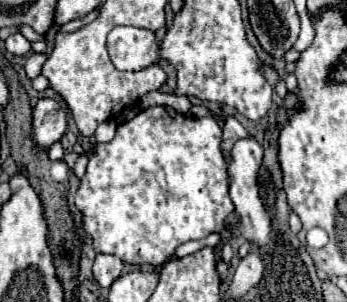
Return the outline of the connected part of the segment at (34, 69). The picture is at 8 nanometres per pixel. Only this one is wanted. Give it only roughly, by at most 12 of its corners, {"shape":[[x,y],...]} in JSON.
{"shape":[[31,52],[27,56],[25,72],[33,80],[41,74],[45,54]]}

